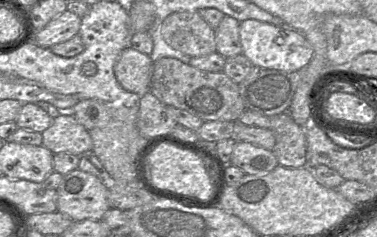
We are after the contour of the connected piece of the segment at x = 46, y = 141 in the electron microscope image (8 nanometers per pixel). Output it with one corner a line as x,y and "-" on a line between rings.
61,111
42,132
42,145
53,154
72,153
80,156
92,152
92,138
71,111

